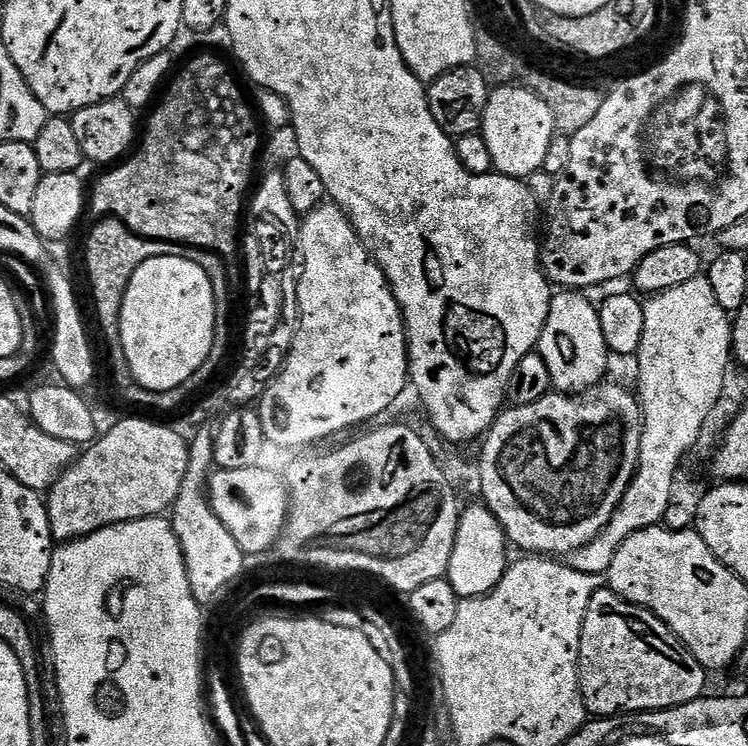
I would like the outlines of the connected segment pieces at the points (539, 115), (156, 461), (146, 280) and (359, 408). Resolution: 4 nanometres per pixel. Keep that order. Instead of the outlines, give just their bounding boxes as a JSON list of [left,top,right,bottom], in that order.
[[482,86,558,178],[46,418,189,540],[118,256,218,392],[258,202,410,450]]

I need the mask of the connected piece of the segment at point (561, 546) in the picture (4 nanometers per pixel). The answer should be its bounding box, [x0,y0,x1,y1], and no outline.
[480,382,644,558]

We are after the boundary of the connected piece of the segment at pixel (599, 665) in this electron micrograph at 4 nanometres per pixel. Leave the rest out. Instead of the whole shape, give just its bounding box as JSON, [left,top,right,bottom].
[580,586,709,718]

